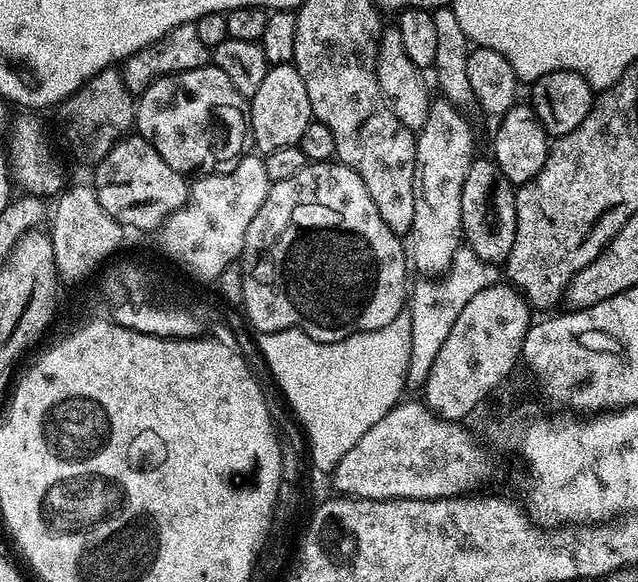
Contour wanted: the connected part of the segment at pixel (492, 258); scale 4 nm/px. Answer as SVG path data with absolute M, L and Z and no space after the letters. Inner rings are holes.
M473 157L462 184L462 238L477 256L489 264L507 263L510 248L514 248L516 231L516 190L502 176L491 157Z

